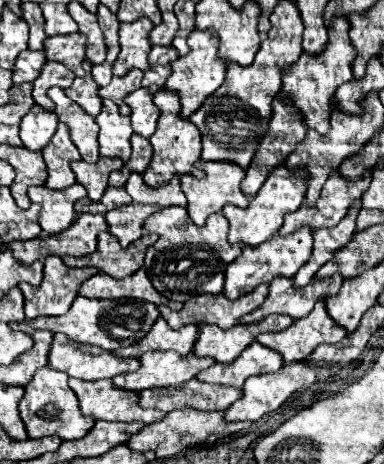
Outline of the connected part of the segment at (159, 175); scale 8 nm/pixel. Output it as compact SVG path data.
M163 88L155 94L153 102L161 110L161 116L159 116L159 124L157 124L155 134L149 138L149 142L155 148L155 154L153 154L153 160L147 168L147 172L143 174L145 182L149 186L157 188L157 186L165 186L165 182L171 180L173 174L181 176L187 172L196 178L202 178L205 175L203 170L193 167L201 156L201 132L197 130L195 124L191 124L189 120L179 116L179 96L171 90Z

